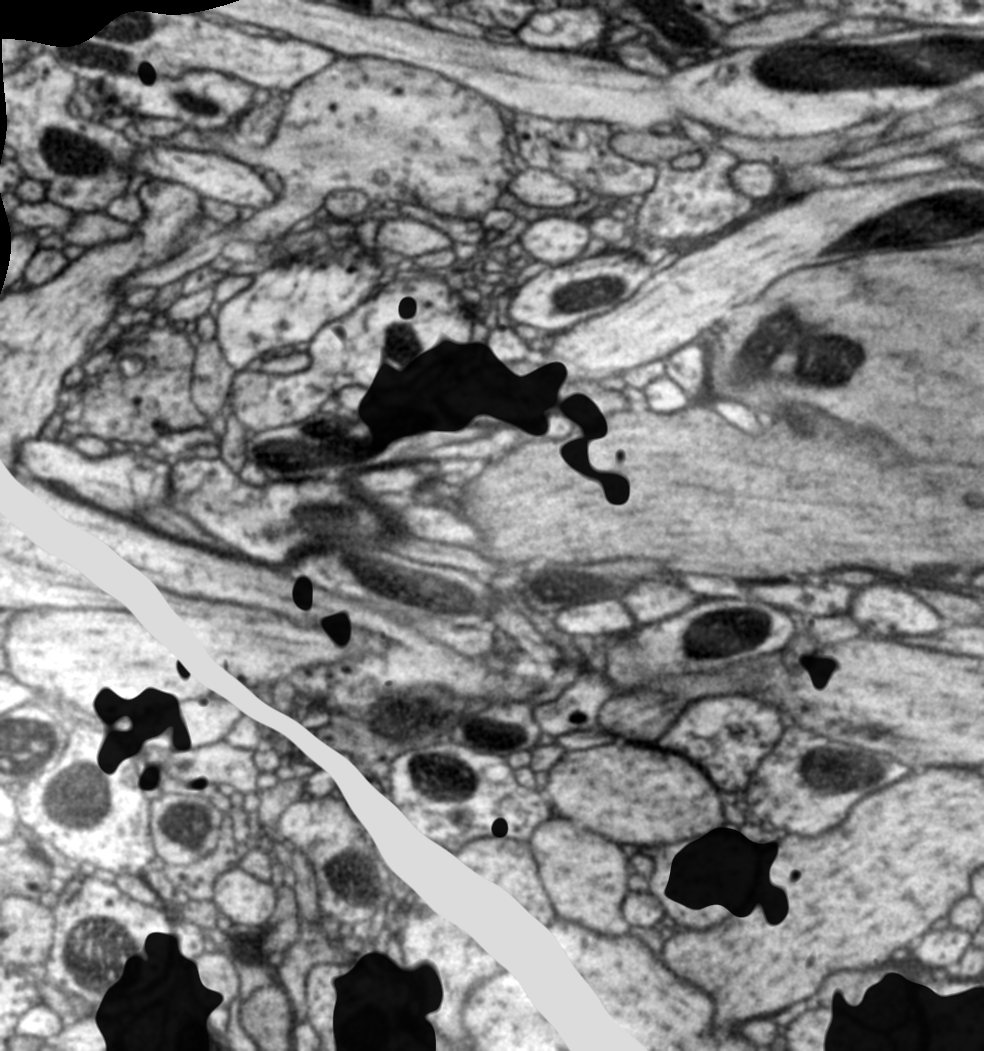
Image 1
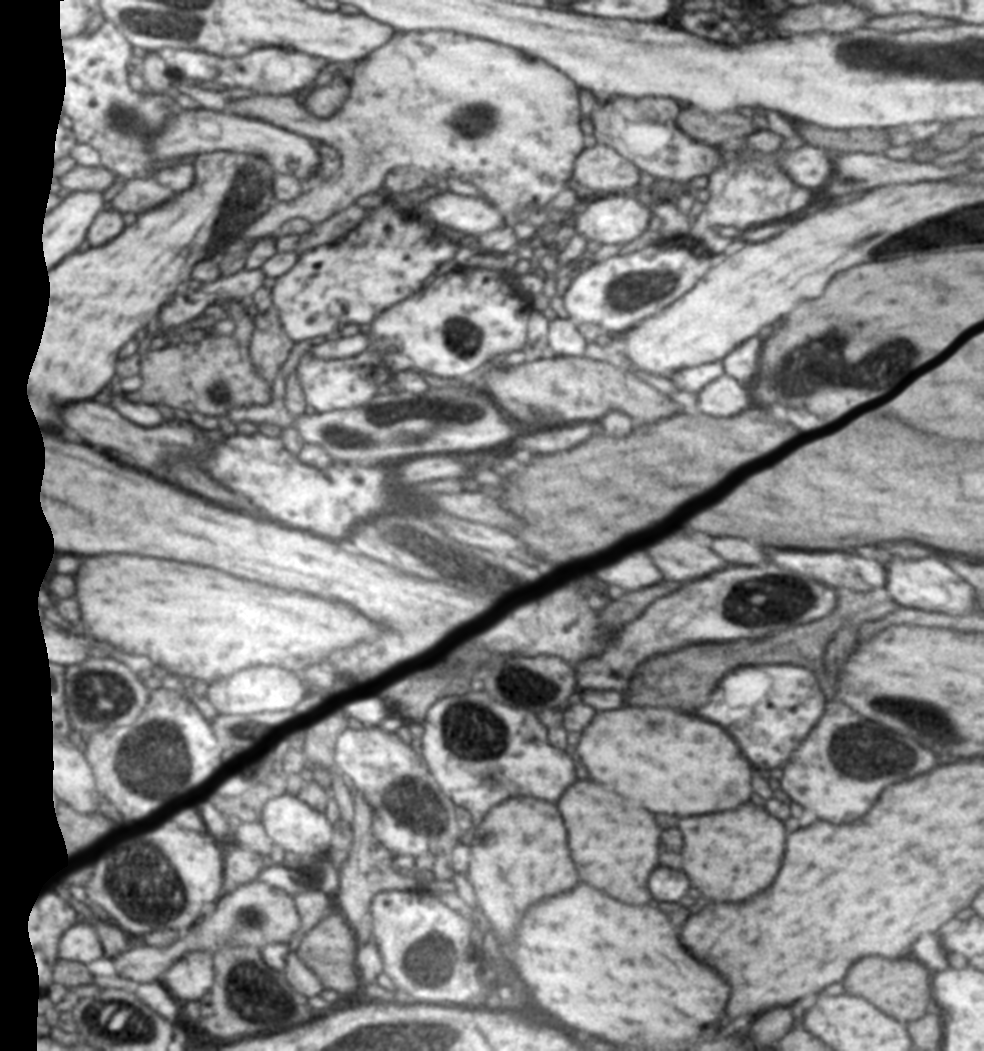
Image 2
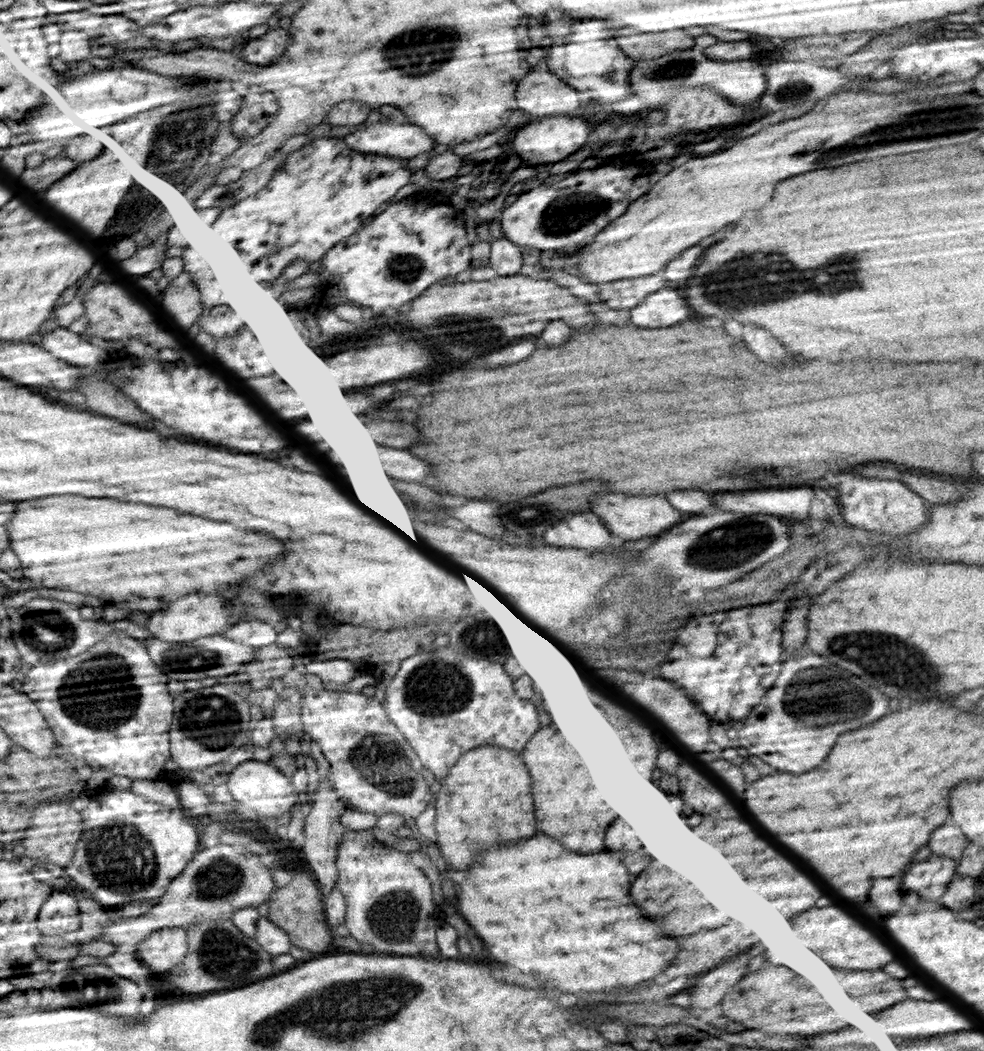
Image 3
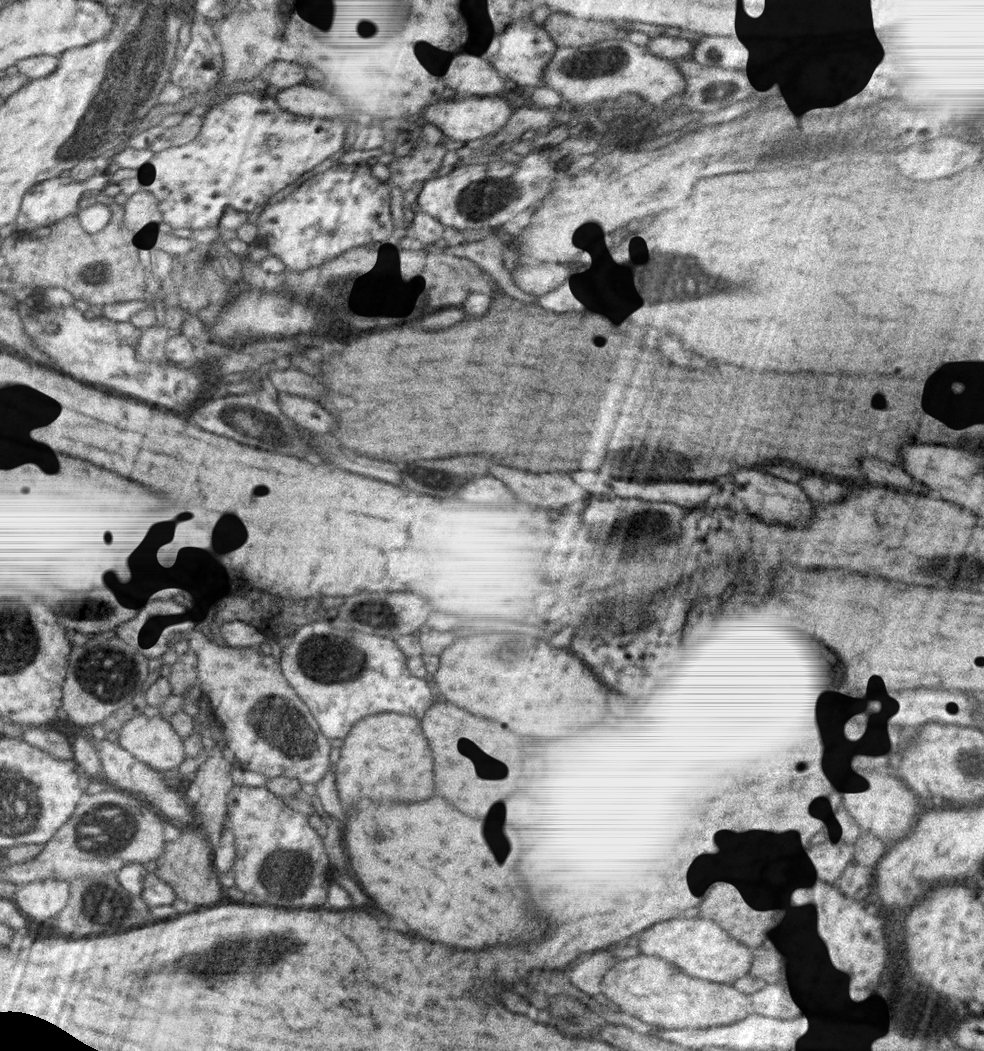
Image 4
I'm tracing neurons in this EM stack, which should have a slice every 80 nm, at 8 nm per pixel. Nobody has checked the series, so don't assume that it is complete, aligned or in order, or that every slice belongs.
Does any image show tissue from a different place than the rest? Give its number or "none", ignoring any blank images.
none

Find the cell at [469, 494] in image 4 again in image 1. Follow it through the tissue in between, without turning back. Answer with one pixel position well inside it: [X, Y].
[602, 619]

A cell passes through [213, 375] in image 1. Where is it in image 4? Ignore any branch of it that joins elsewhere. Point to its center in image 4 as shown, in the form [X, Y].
[142, 214]

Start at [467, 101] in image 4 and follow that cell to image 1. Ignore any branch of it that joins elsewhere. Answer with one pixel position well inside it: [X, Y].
[550, 240]

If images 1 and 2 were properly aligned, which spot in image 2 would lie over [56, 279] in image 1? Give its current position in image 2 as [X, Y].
[115, 246]

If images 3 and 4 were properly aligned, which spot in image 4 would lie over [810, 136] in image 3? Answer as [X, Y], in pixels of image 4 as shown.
[735, 140]

